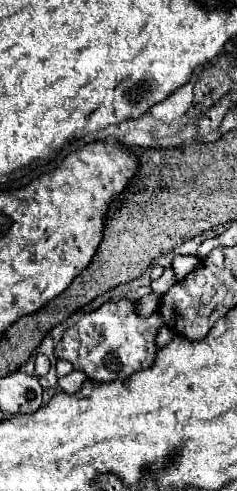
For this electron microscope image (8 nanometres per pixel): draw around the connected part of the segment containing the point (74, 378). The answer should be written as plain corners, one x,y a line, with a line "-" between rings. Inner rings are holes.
73,370
71,374
59,378
57,384
63,388
63,392
77,392
85,380
89,380
87,374
83,374
83,372
79,372
79,370

